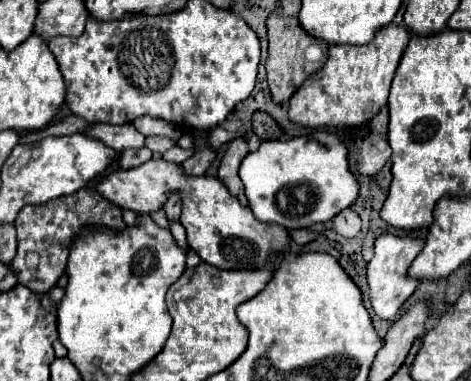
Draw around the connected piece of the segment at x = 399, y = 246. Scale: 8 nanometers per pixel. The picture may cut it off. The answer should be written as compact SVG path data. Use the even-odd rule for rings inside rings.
M382 234L376 240L374 256L368 262L368 286L370 286L370 304L374 312L384 320L394 320L402 304L414 294L420 280L408 276L408 266L424 248L422 238L412 236L396 236L396 234Z

